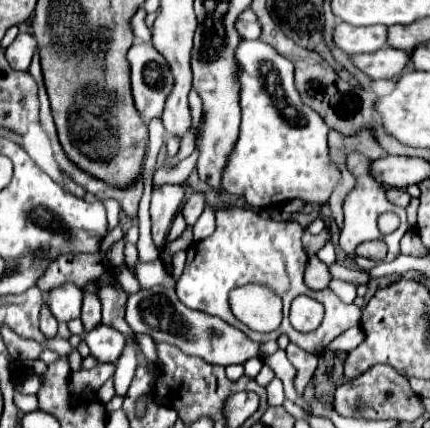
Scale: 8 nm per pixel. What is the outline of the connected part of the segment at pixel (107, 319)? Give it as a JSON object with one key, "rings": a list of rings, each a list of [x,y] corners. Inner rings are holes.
{"rings":[[[109,282],[99,284],[99,300],[103,304],[103,324],[113,326],[115,330],[119,330],[127,342],[135,340],[135,332],[127,326],[125,322],[125,304],[127,304],[127,292],[119,292],[115,286],[111,286]]]}

